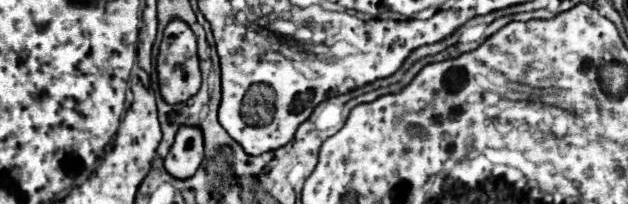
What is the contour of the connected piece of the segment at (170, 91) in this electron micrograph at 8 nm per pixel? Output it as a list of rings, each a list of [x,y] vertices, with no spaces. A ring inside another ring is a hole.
[[[172,20],[166,26],[156,68],[158,68],[158,78],[160,78],[160,94],[166,104],[170,104],[170,106],[182,104],[200,90],[202,76],[200,76],[200,68],[198,68],[197,39],[186,22]]]

